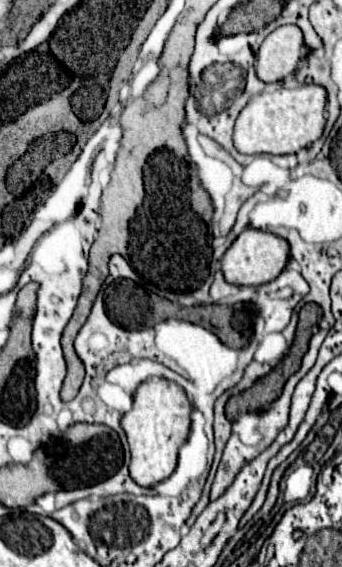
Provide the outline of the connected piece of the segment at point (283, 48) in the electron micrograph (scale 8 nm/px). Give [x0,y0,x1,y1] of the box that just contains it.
[256,26,304,82]

